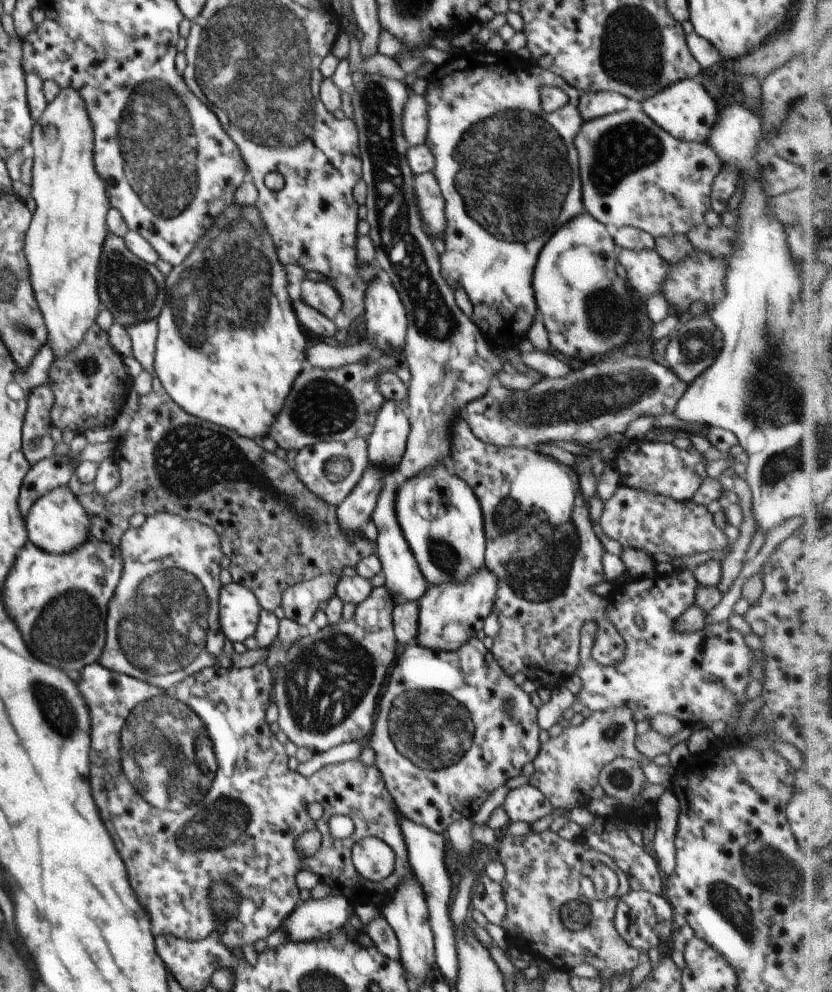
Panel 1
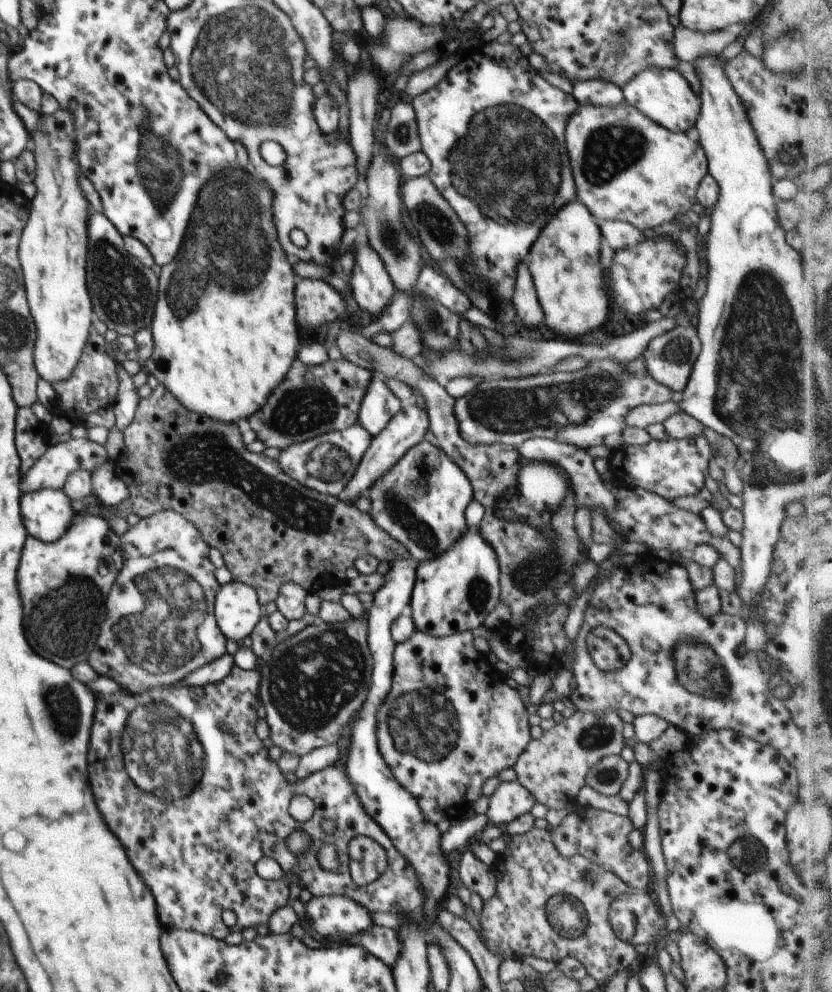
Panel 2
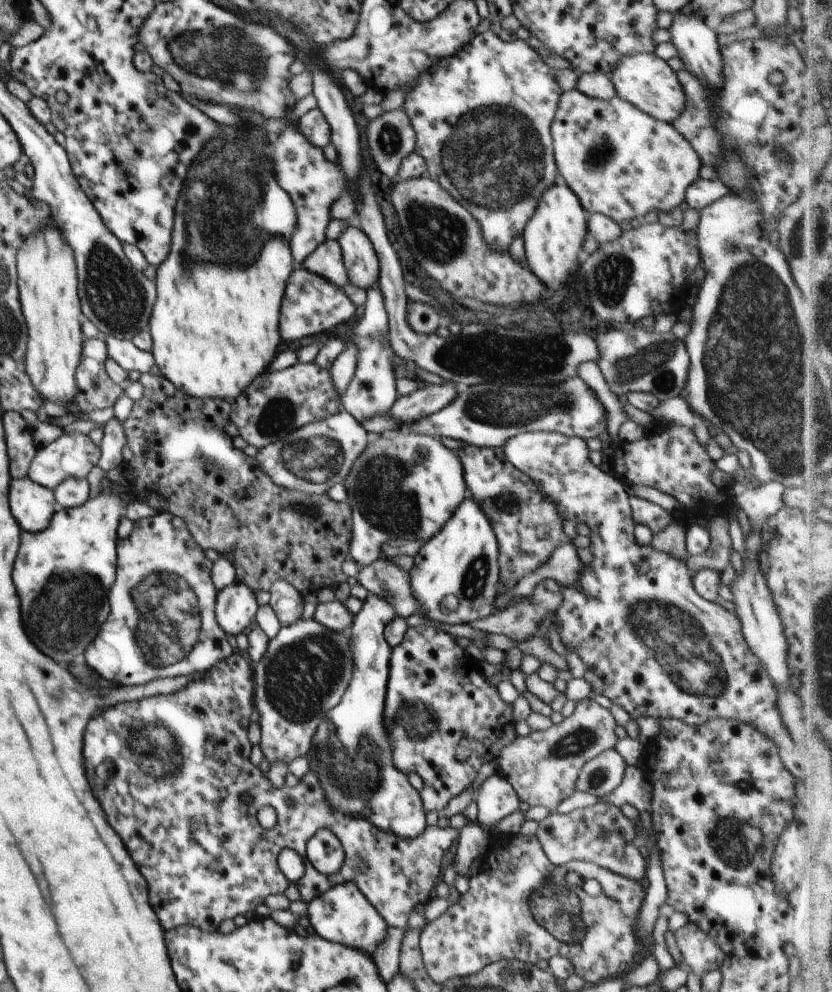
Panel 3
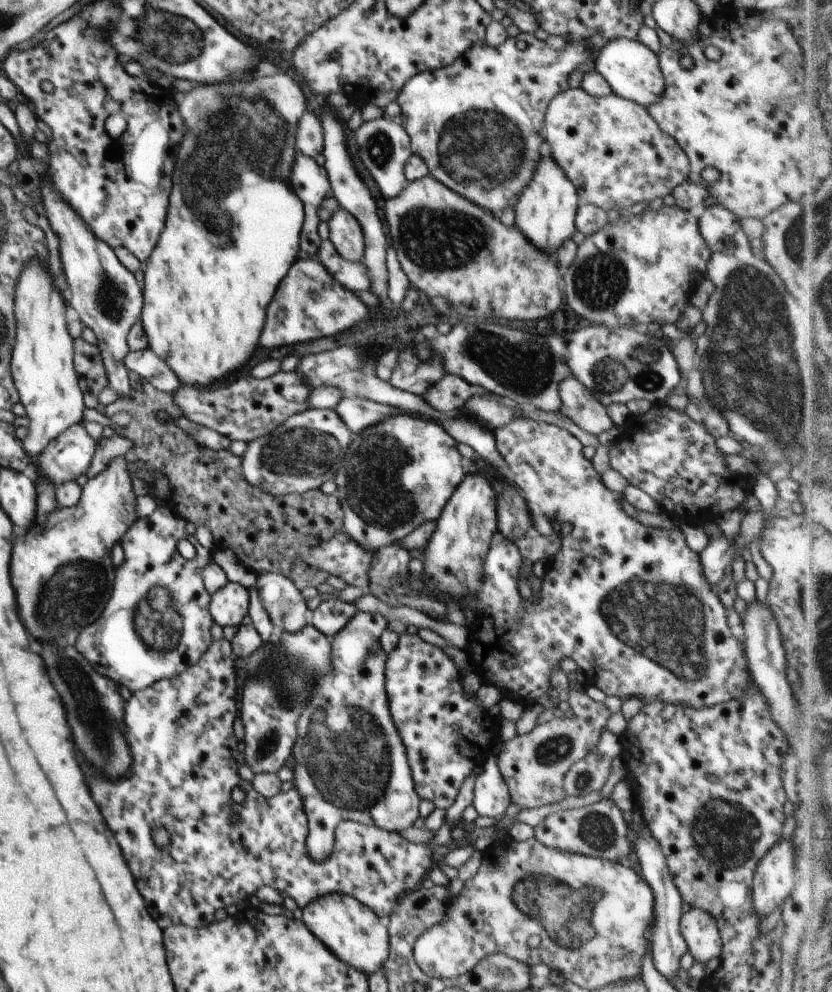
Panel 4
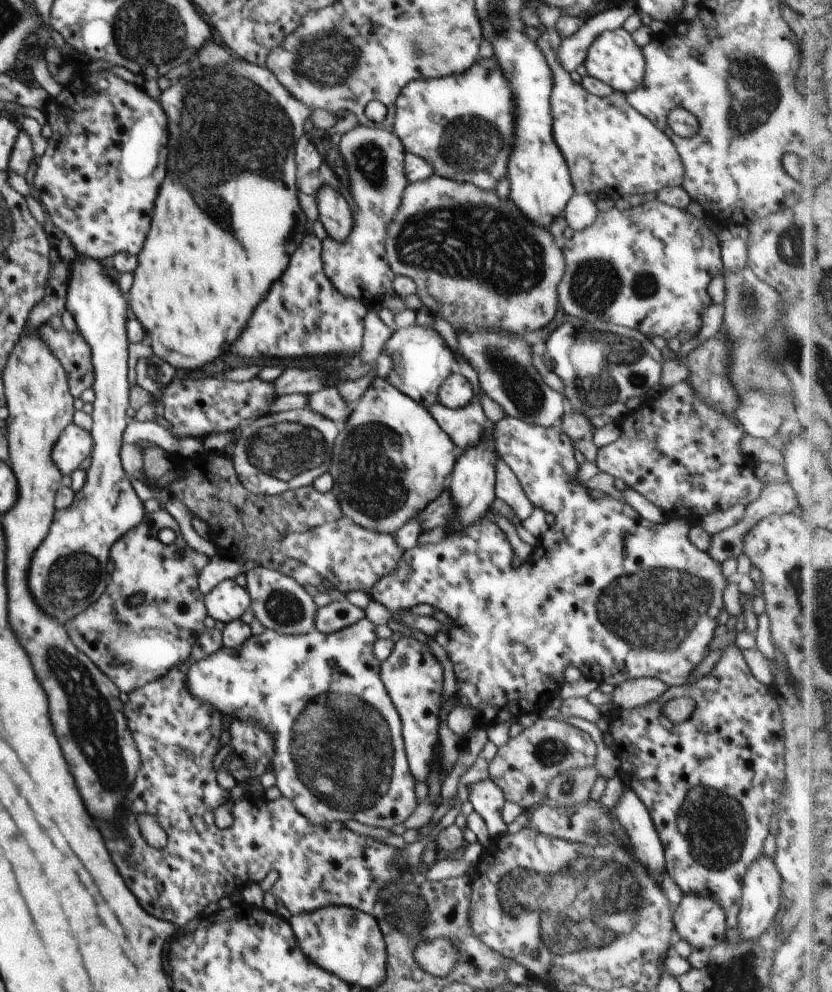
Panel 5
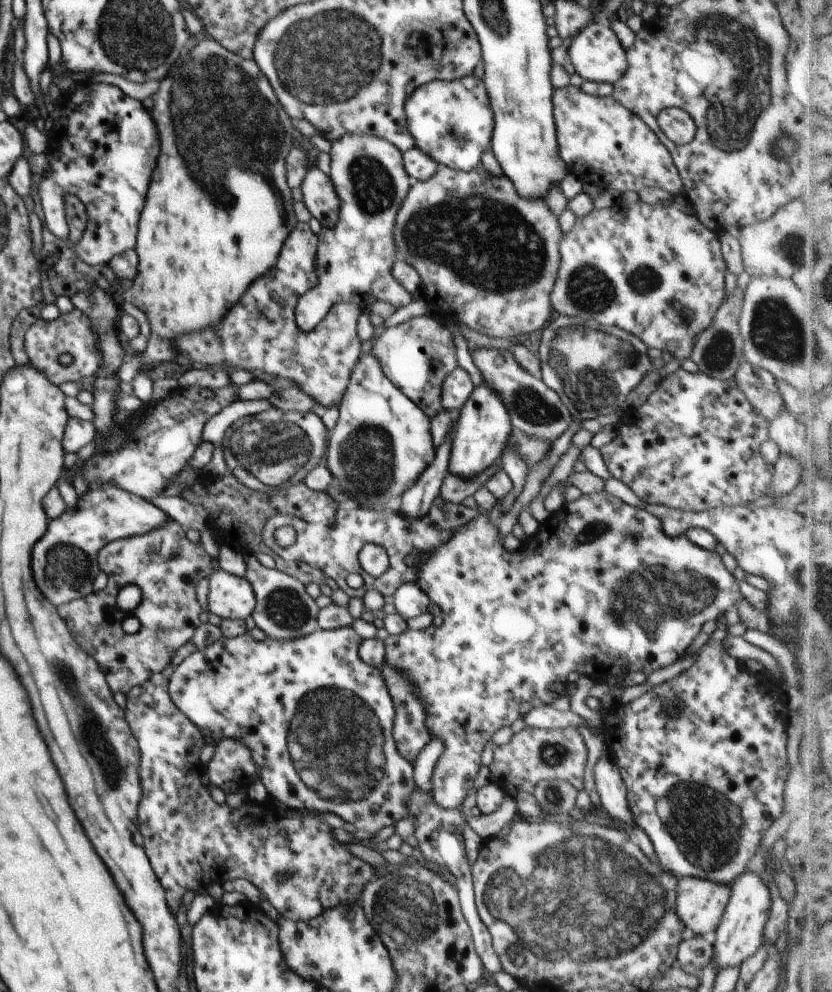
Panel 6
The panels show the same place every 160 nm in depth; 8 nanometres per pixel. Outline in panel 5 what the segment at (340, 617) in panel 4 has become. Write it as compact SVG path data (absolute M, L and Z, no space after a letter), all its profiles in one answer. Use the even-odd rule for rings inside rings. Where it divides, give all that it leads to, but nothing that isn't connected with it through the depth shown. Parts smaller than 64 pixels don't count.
M348 599L331 601L315 612L315 626L322 634L330 634L356 624L365 617L365 611L352 605Z

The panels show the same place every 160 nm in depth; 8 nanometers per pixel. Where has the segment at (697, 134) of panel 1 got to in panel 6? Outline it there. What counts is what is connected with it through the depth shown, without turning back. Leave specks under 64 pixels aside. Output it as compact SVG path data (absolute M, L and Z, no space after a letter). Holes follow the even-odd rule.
M600 23L588 24L578 34L567 49L567 55L570 56L575 72L578 73L584 81L598 81L601 83L614 84L618 82L627 71L628 59L627 52L612 30L612 27L604 26Z

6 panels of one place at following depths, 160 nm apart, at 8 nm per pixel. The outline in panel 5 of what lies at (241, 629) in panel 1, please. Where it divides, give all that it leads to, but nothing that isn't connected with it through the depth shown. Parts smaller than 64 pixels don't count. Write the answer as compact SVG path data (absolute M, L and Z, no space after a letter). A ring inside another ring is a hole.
M230 579L217 584L205 595L205 605L214 620L228 624L251 609L251 598L243 586Z

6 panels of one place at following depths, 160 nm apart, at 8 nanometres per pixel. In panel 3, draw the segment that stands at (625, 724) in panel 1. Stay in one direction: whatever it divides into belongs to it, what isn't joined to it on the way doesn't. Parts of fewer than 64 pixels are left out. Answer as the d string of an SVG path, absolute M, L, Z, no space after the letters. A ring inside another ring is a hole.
M594 698L576 703L573 714L562 722L543 731L532 731L528 736L518 736L512 744L504 747L499 758L499 774L514 787L519 799L531 807L545 806L556 812L558 804L575 790L575 782L581 768L601 752L614 749L618 736L616 721L607 708L600 706Z

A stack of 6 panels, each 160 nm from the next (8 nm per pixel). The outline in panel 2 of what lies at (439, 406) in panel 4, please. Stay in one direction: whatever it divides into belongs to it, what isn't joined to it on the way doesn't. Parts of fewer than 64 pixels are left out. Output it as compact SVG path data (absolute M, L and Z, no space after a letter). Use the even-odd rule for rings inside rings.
M411 399L409 402L402 402L402 408L394 414L388 420L386 428L376 434L368 446L368 450L364 454L364 457L360 460L358 464L358 469L354 474L354 477L346 482L347 486L343 491L346 494L346 500L349 504L354 505L354 500L360 498L364 495L366 490L370 490L370 486L374 486L374 482L378 478L382 478L386 472L390 472L394 468L394 464L412 448L416 446L423 440L426 430L429 430L430 422L426 410L421 409L418 405Z

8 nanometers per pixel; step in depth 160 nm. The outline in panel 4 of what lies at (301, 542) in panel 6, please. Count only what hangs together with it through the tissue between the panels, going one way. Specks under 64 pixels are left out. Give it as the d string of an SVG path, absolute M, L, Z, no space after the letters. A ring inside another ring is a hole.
M345 532L320 543L313 550L318 568L336 578L342 578L350 586L357 586L365 595L369 592L369 566L374 551L363 549Z

